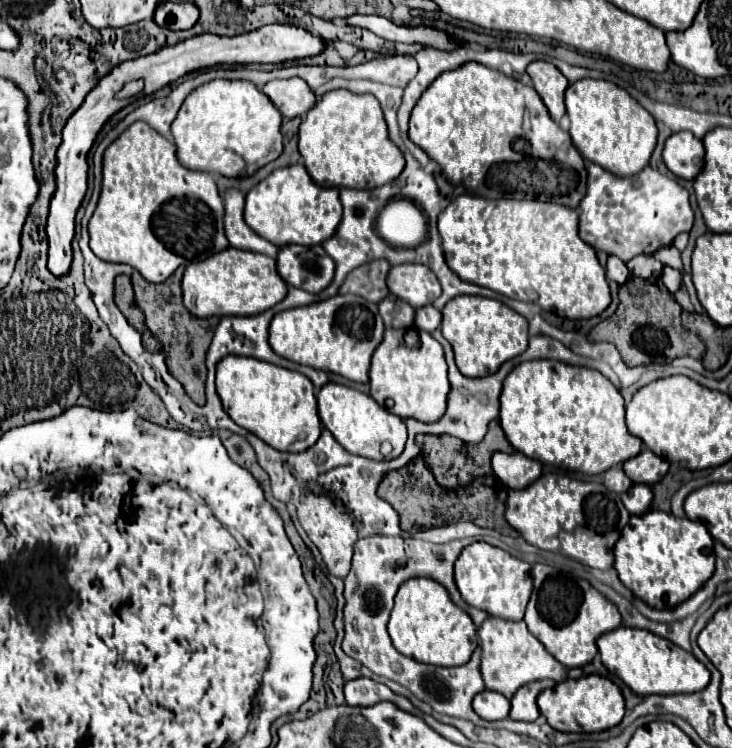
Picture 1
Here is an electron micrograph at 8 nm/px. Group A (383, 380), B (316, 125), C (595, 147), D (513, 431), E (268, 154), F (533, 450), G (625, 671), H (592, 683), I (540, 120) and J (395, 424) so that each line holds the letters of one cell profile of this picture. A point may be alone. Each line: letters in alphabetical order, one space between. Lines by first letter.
A
B
C
D F
E
G
H
I
J

